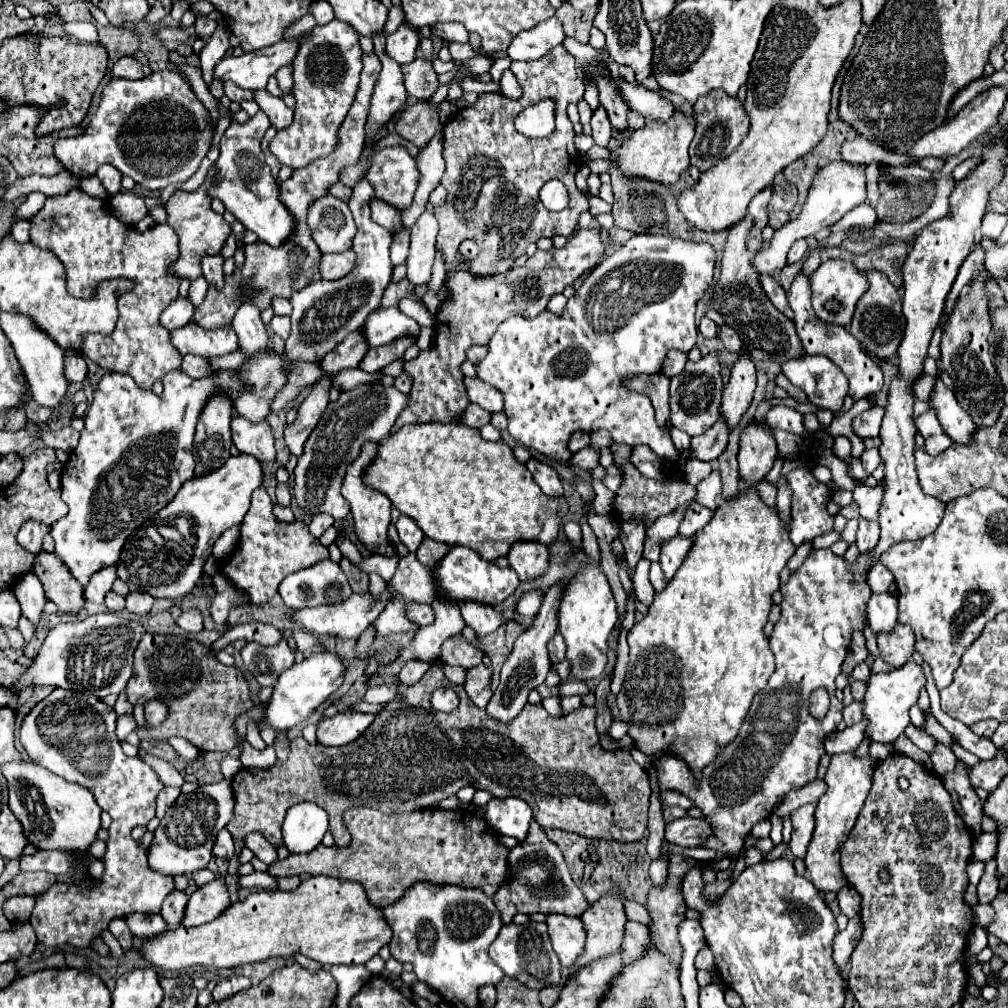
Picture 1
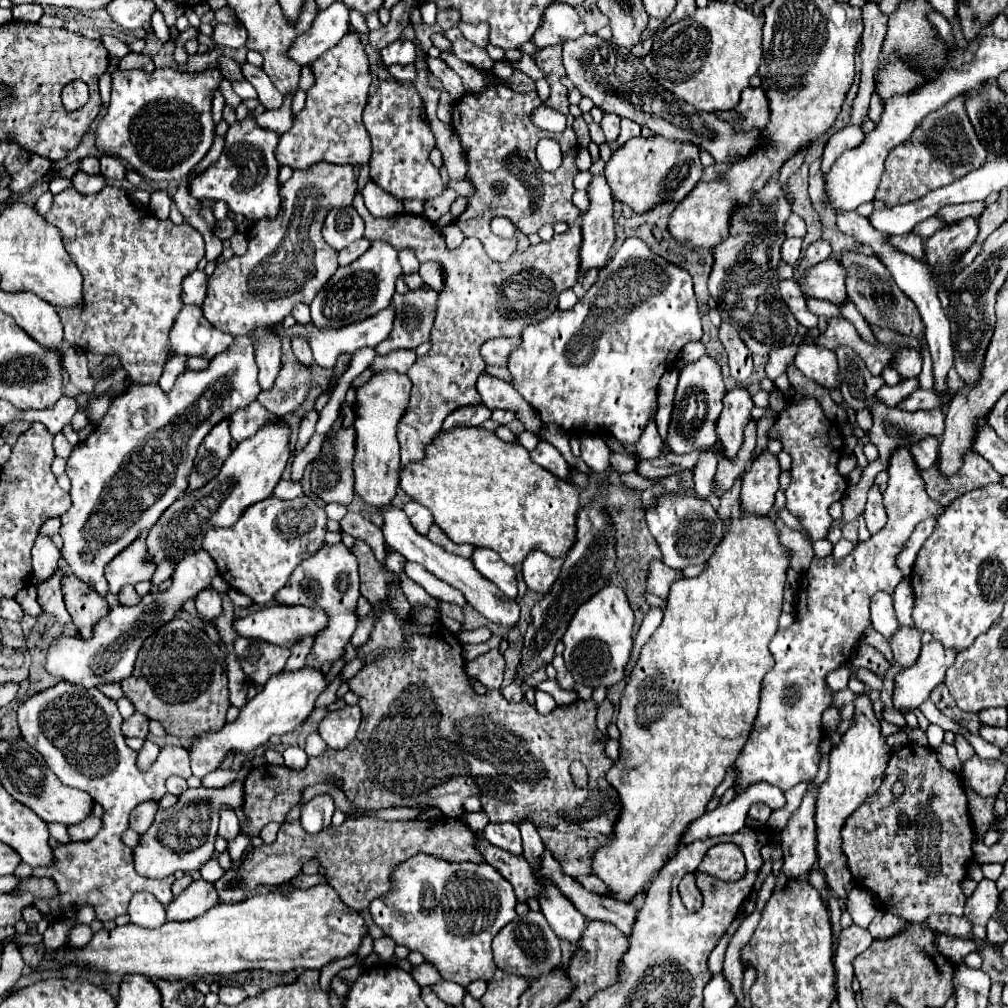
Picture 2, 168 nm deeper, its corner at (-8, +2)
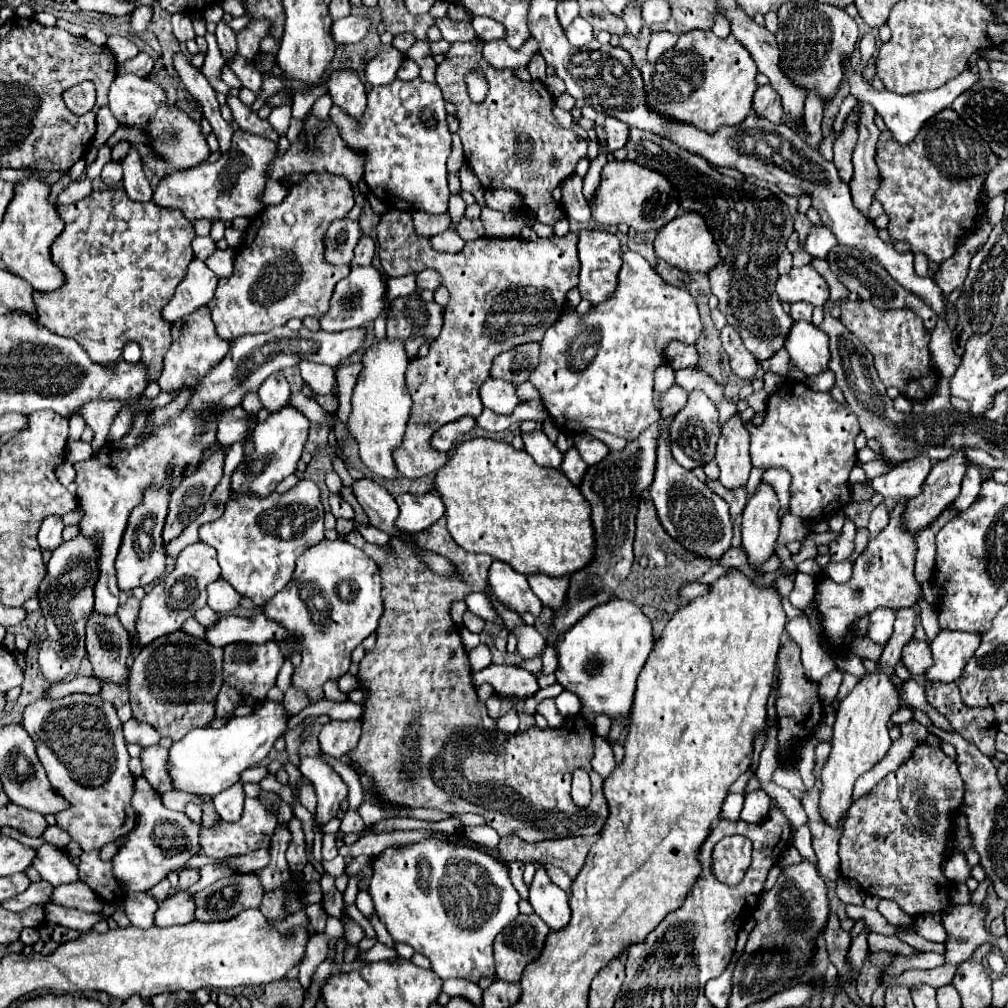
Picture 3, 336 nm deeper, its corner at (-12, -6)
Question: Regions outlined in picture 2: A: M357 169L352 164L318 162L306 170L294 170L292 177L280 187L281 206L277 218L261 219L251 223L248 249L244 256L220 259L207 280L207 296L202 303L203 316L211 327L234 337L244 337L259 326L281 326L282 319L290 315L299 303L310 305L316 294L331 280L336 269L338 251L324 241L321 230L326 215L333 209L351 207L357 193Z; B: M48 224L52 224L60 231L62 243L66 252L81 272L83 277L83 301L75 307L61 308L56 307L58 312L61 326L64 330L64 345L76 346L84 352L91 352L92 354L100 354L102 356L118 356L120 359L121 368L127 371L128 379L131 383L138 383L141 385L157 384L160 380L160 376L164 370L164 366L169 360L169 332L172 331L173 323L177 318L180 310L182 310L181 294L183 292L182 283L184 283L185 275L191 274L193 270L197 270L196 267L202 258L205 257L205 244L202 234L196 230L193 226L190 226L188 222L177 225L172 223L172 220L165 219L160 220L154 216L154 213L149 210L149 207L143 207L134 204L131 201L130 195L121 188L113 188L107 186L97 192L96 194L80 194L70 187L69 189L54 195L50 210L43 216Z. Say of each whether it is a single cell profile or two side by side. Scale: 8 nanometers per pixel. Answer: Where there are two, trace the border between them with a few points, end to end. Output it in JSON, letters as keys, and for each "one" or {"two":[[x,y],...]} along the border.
{"A":"one","B":"one"}

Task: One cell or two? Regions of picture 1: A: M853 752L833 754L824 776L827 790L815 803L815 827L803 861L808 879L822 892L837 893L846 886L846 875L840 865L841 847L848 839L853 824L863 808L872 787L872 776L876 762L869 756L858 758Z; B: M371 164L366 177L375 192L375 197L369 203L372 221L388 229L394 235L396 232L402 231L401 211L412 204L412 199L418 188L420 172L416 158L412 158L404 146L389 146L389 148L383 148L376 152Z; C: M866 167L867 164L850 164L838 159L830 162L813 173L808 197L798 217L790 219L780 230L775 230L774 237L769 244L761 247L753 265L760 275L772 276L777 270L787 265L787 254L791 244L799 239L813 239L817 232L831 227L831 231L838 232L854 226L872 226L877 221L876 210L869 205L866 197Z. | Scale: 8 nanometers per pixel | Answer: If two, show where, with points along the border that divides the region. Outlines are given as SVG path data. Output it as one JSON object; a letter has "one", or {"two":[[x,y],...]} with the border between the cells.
{"A":"one","B":{"two":[[375,197],[386,201],[400,211]]},"C":{"two":[[865,202],[850,209],[830,226]]}}

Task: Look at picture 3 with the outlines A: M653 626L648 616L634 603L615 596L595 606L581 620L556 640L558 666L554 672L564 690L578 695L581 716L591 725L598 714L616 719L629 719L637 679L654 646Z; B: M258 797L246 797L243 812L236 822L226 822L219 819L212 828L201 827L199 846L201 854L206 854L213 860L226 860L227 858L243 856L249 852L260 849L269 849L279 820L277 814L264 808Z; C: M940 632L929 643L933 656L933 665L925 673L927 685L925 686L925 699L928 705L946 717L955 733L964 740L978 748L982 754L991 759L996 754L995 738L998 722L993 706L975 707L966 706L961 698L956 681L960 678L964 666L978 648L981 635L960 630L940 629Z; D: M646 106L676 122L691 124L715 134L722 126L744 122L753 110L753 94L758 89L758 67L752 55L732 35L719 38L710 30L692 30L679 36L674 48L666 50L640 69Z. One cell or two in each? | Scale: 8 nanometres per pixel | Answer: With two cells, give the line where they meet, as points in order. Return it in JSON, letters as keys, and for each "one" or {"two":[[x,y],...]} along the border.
{"A":"one","B":"one","C":{"two":[[955,681],[934,680],[927,683]]},"D":"one"}

